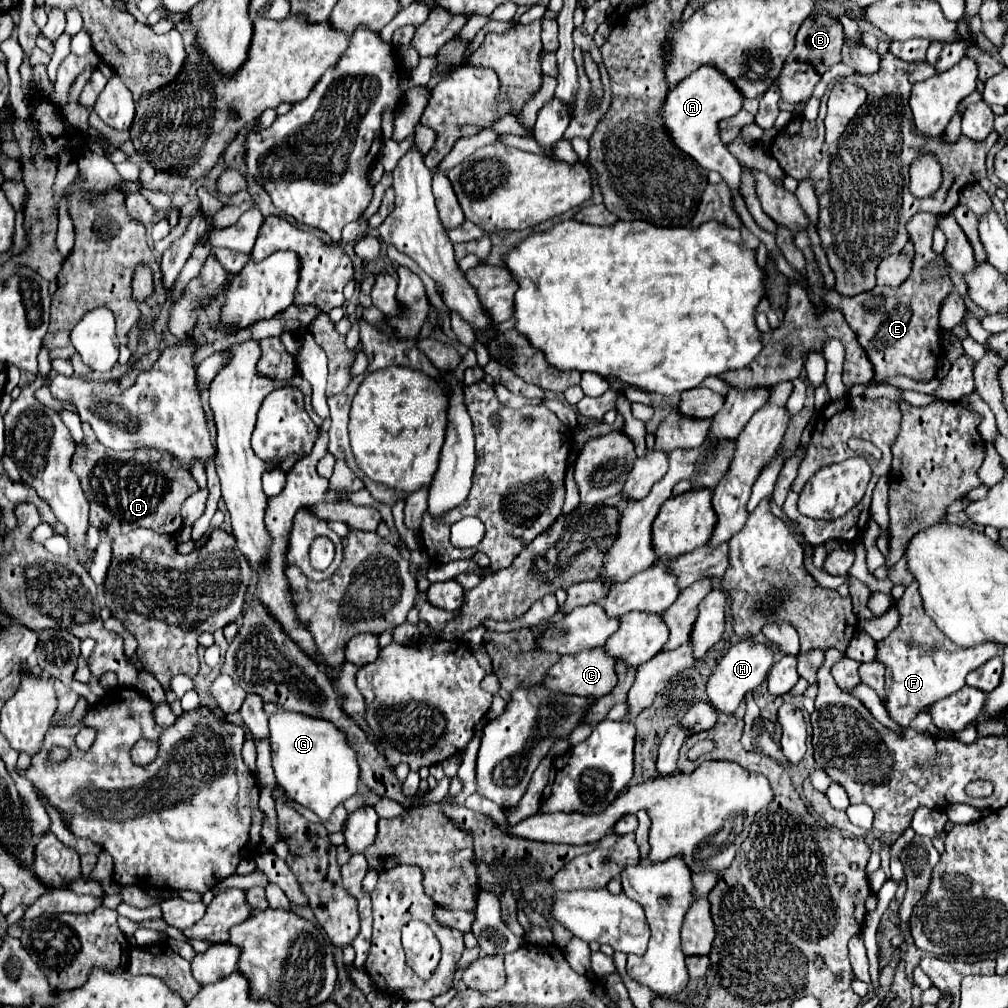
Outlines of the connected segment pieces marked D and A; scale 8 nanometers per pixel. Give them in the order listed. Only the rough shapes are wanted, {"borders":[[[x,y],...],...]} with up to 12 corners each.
{"borders":[[[89,424],[71,468],[109,538],[183,526],[175,458],[109,456]],[[711,66],[667,92],[659,122],[679,150],[737,190],[719,122],[743,96]]]}

